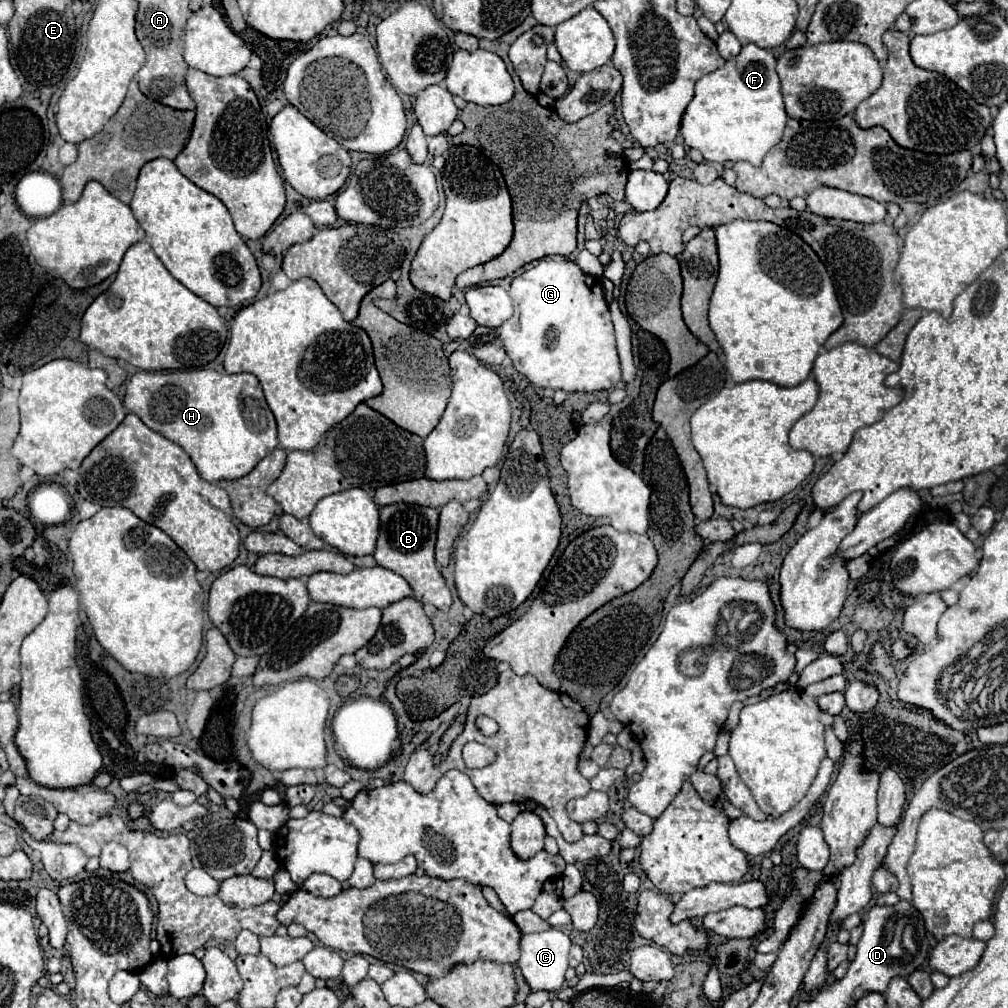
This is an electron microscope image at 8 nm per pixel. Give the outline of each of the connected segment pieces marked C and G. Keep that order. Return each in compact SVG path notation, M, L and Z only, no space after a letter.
M559 928L521 936L519 968L531 990L557 992L565 982L567 954L571 948L569 936Z
M541 258L533 268L513 278L509 294L515 304L515 314L499 326L499 338L503 340L513 366L523 376L527 376L533 386L565 392L597 392L613 390L619 384L621 368L615 346L615 332L601 278L585 274L573 260L555 262L551 258Z

